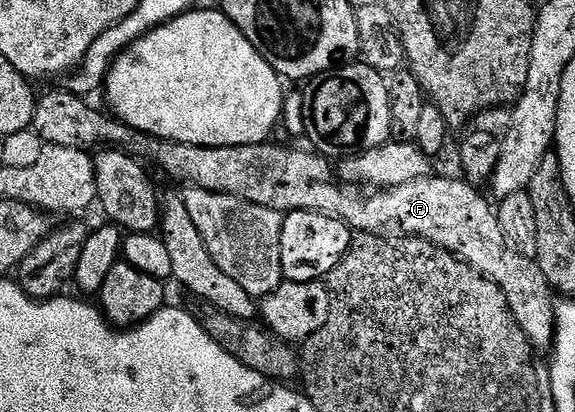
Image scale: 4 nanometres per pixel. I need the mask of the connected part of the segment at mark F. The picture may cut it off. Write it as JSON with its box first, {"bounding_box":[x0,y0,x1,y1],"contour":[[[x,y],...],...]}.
{"bounding_box":[31,88,556,351],"contour":[[[66,88],[52,90],[49,94],[39,95],[34,120],[31,129],[42,136],[42,140],[49,146],[64,148],[119,148],[137,159],[149,158],[162,173],[176,182],[198,190],[210,190],[215,194],[229,194],[235,198],[243,198],[250,204],[265,206],[271,210],[291,212],[293,210],[314,210],[319,214],[334,216],[342,220],[354,232],[379,234],[381,236],[411,236],[425,238],[430,244],[448,250],[455,258],[461,258],[470,268],[486,276],[498,288],[502,288],[502,296],[506,296],[510,312],[514,312],[514,320],[518,320],[518,328],[526,334],[526,340],[532,345],[533,351],[551,351],[555,340],[556,302],[554,291],[548,285],[542,268],[535,258],[528,258],[518,252],[506,240],[506,232],[502,232],[500,215],[497,207],[492,206],[479,194],[477,187],[463,177],[435,178],[429,176],[418,180],[406,180],[406,184],[389,186],[387,188],[361,188],[351,182],[341,181],[329,159],[311,149],[291,150],[288,146],[199,146],[198,144],[182,144],[165,138],[153,138],[150,134],[143,134],[120,121],[115,116],[109,116],[103,109],[91,110],[85,99],[79,94],[72,94]]]}

